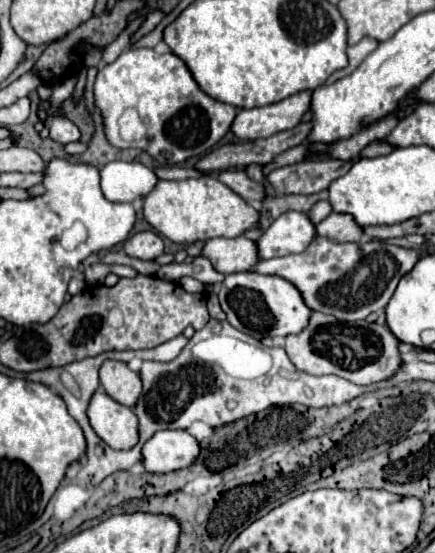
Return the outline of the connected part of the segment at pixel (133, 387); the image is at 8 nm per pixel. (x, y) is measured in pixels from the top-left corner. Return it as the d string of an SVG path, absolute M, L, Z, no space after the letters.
M106 360L100 368L100 384L116 402L134 408L142 394L142 380L124 362Z

